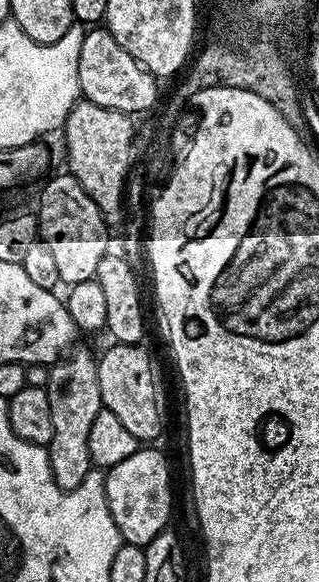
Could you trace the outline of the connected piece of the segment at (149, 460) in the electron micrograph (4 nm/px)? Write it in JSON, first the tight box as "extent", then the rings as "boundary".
{"extent":[103,445,171,548],"boundary":[[[143,445],[125,461],[106,468],[103,476],[105,501],[119,530],[122,542],[146,548],[162,531],[168,530],[171,519],[171,467],[155,445]]]}

